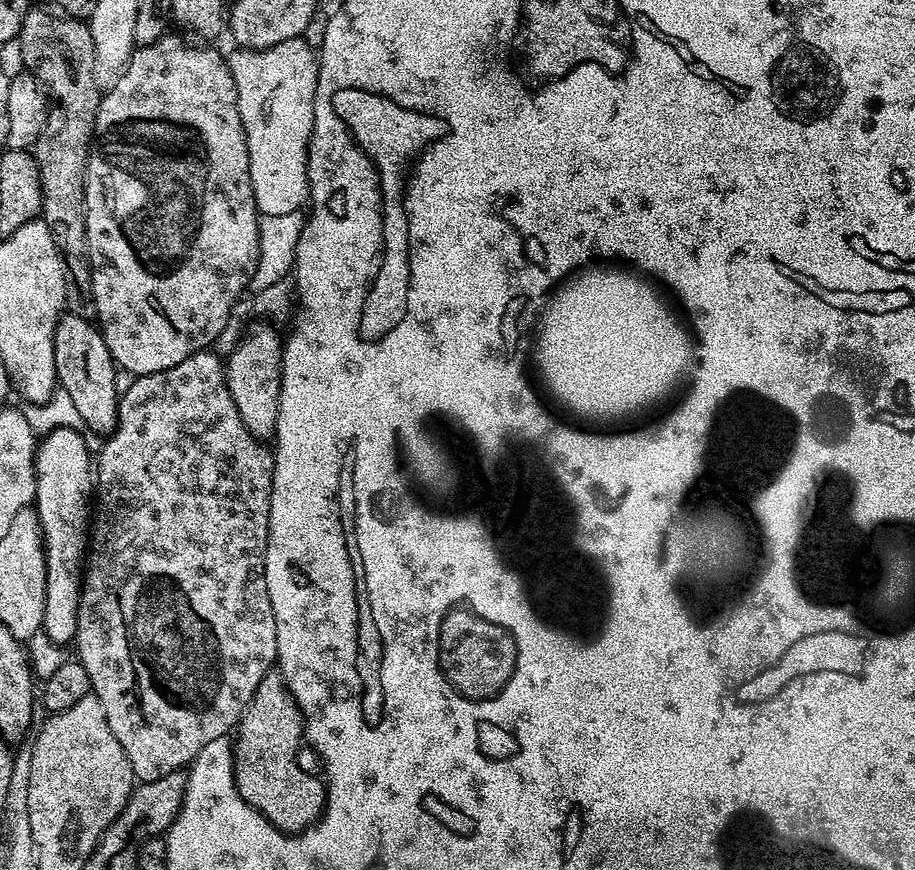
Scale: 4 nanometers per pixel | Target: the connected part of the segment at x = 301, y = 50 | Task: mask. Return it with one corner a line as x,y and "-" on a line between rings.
297,38
269,48
240,48
227,61
238,90
256,211
260,215
301,211
309,203
308,144
312,141
314,94
320,69
317,53
305,40

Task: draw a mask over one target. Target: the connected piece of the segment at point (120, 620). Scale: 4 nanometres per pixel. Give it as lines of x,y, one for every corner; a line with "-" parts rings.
205,350
195,352
186,362
178,362
178,366
170,366
170,370
162,370
158,374
138,376
132,384
119,397
118,411
116,414
116,429
103,441
102,447
95,457
94,464
94,519
90,524
90,543
86,553
86,567
84,579
80,590
80,605
78,606
78,618
76,619
76,639
74,641
75,655
80,665
90,674
92,683
91,695
102,702
102,710
106,710
106,722
110,722
110,730
114,730
114,738
122,742
122,750
126,750
126,758
132,767
133,777
137,781
149,784
158,778
162,778
171,772
187,769
193,758
200,753
202,746
214,742
218,738
228,736
239,725
246,706
254,698
254,690
258,690
258,682
267,672
273,671
276,664
276,651
278,650
278,634
274,622
274,606
270,606
270,594
266,590
266,546
268,545
268,527
270,526
270,498
272,497
272,471
276,465
276,457
273,449
267,443
261,442
246,430
242,418
238,414
238,406
234,406
234,398
230,398
228,383
224,377
225,361
215,351

